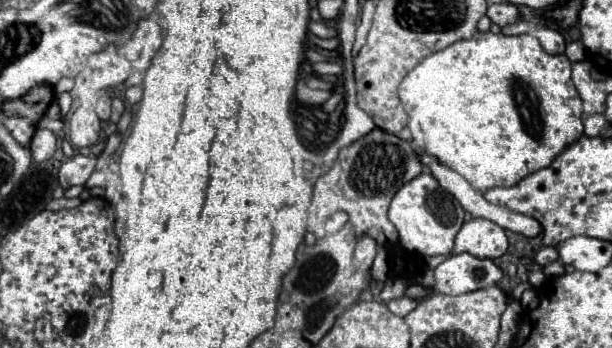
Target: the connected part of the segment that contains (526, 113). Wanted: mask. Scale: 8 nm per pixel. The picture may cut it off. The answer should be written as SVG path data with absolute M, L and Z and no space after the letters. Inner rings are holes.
M477 32L473 38L469 40L461 40L455 42L451 46L447 46L441 52L435 52L431 56L427 56L421 64L417 64L399 84L399 100L409 116L409 130L413 136L413 144L421 150L425 150L429 156L433 156L435 160L439 160L441 164L449 166L451 170L455 170L457 174L461 174L475 190L485 192L489 188L495 186L513 186L515 182L519 182L519 178L525 178L527 174L531 174L531 170L541 170L543 166L549 166L553 162L553 158L567 148L569 144L573 144L575 140L579 140L583 136L583 120L581 120L581 112L583 112L583 104L579 98L579 92L575 90L573 82L571 82L571 62L565 54L559 56L551 56L547 54L539 40L527 34L519 34L519 36L505 36L505 34L493 34L493 32Z

